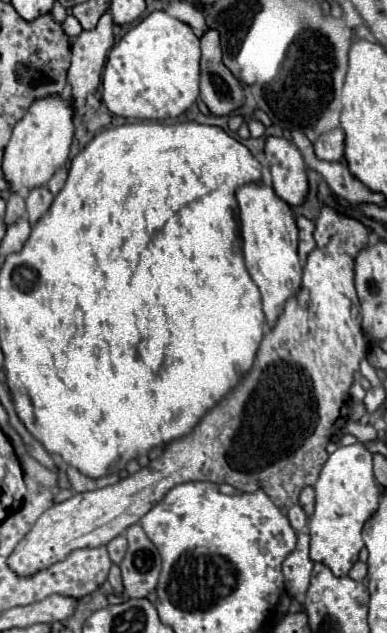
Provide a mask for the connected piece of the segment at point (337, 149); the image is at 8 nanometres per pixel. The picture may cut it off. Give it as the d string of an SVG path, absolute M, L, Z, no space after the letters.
M335 128L327 134L321 134L315 142L315 154L321 160L341 162L345 154L345 134L341 128Z

